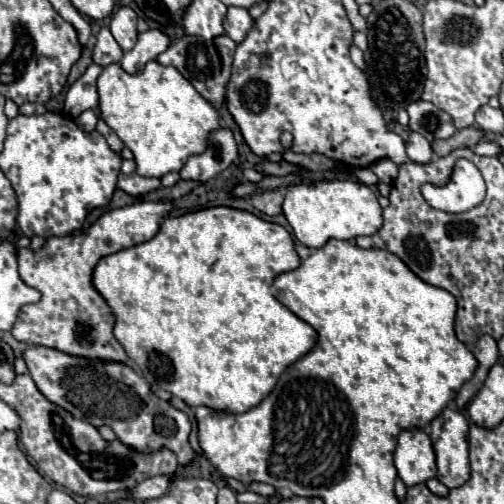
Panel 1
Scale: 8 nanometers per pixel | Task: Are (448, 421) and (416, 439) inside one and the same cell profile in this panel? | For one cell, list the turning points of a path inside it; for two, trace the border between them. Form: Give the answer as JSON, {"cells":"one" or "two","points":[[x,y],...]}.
{"cells":"two","points":[[426,429],[429,433],[430,439],[432,440],[434,453],[436,454],[436,478]]}

